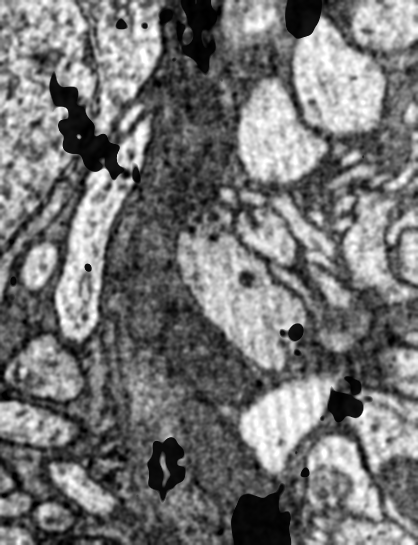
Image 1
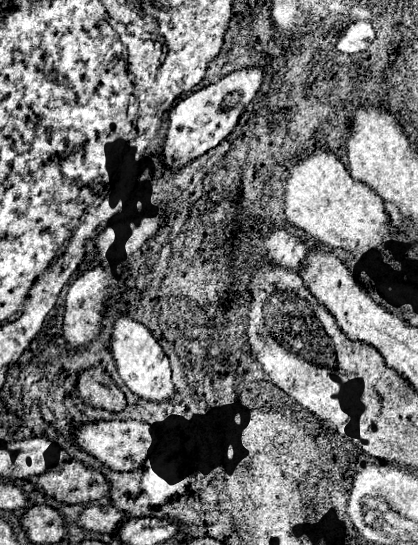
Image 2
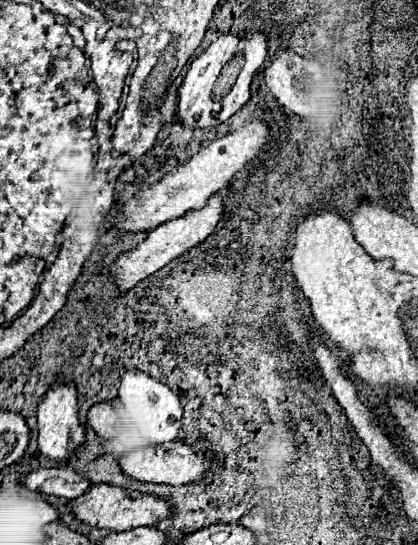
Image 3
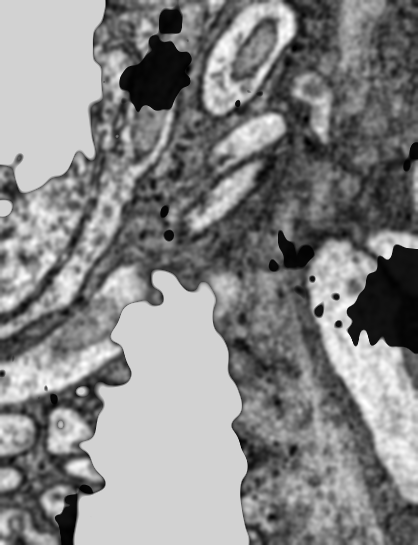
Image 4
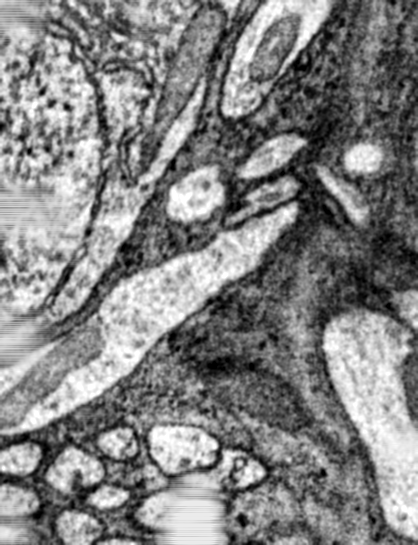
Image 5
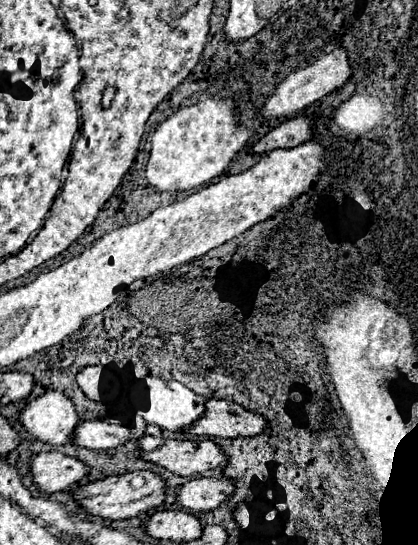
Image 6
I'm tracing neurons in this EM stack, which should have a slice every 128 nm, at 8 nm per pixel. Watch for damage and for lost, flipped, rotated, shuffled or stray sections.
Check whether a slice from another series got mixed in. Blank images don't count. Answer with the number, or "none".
none

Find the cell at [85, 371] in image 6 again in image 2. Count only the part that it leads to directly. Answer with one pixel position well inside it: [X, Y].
[95, 389]

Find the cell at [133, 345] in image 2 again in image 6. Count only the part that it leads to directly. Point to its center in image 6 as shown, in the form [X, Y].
[170, 404]

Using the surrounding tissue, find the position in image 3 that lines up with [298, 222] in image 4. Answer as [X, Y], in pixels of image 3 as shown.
[308, 226]

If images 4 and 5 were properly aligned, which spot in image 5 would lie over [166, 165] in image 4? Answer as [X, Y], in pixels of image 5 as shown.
[166, 189]

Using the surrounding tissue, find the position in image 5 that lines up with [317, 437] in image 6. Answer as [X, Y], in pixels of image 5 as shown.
[354, 484]

